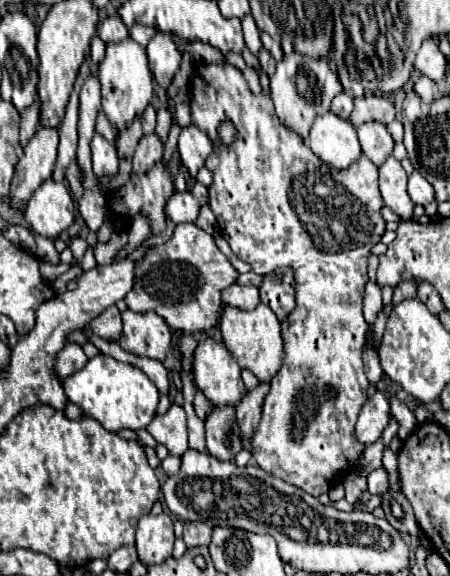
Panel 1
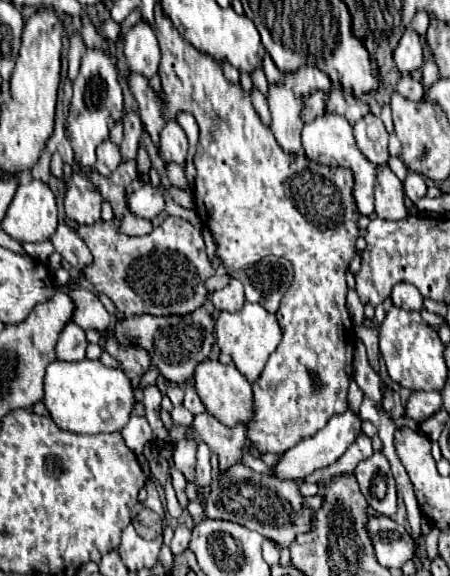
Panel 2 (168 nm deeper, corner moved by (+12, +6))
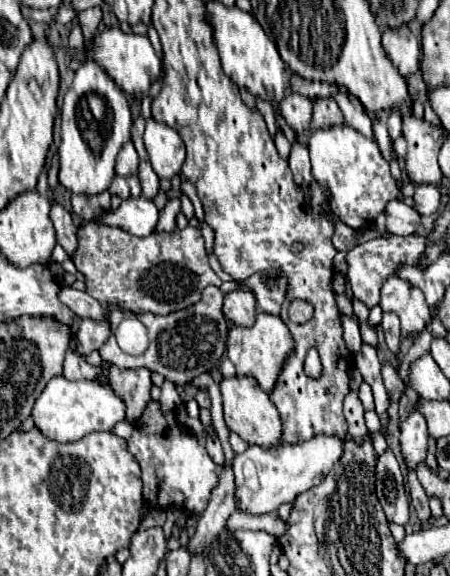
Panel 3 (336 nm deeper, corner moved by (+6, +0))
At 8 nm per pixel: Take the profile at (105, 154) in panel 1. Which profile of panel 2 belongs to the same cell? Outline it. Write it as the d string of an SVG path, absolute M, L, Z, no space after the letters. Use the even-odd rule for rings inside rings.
M106 139L104 143L100 143L100 147L96 149L96 155L98 155L98 161L96 161L94 169L98 173L102 173L102 175L110 175L122 163L120 149L110 139Z

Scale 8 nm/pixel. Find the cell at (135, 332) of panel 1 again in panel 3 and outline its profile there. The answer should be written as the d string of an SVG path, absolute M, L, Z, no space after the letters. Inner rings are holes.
M116 365L110 367L108 381L114 387L114 391L126 401L126 421L134 423L144 407L150 401L150 381L152 371L142 367L142 369L118 369Z

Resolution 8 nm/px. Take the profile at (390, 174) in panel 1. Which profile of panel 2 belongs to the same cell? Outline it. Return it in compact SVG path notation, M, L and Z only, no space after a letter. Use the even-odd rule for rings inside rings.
M388 165L380 167L380 175L376 181L376 215L386 221L400 221L408 217L402 181L392 173Z

